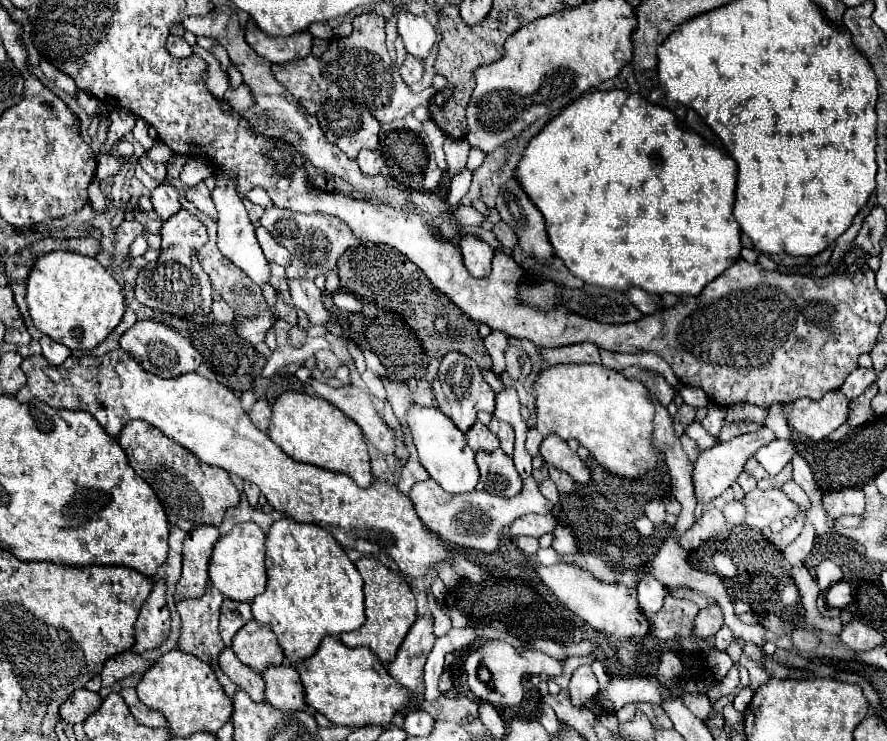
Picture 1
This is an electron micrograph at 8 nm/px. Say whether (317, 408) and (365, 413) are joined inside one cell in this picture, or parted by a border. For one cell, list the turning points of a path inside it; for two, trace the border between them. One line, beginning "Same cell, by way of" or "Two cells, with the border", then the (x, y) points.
Two cells, with the border (310, 392), (312, 395), (324, 398), (333, 406), (336, 406), (343, 414), (352, 418), (361, 427), (368, 443)

